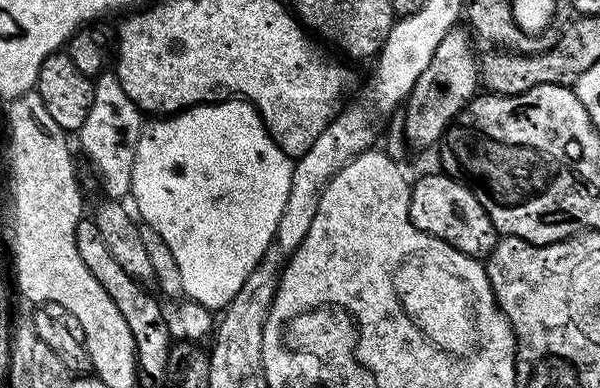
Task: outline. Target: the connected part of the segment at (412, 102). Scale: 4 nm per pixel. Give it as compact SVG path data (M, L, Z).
M455 26L441 39L431 62L416 79L410 96L404 103L406 117L402 120L402 132L414 148L430 148L441 141L450 123L462 113L462 109L474 99L480 88L480 60L474 56L471 33L462 26Z

